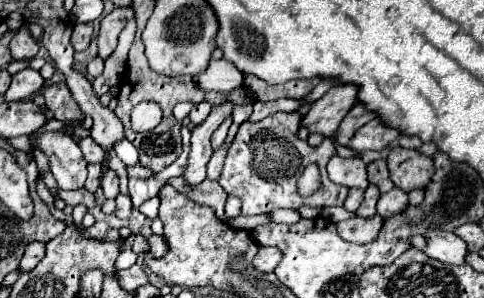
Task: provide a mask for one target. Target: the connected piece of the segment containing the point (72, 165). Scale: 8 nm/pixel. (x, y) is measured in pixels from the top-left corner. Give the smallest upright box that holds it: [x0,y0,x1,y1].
[30,130,86,190]

